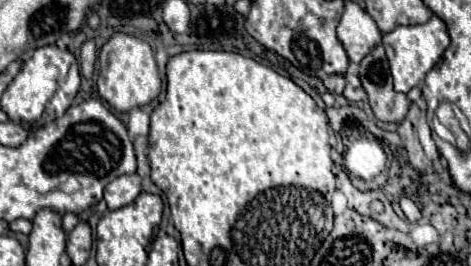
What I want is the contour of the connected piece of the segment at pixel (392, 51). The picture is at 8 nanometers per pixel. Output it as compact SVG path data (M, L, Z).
M431 17L423 25L411 25L411 27L397 27L395 31L383 35L383 45L387 49L387 59L391 65L391 75L395 83L395 91L409 93L413 87L417 87L425 75L437 65L445 49L449 47L449 33L445 23L439 17Z

